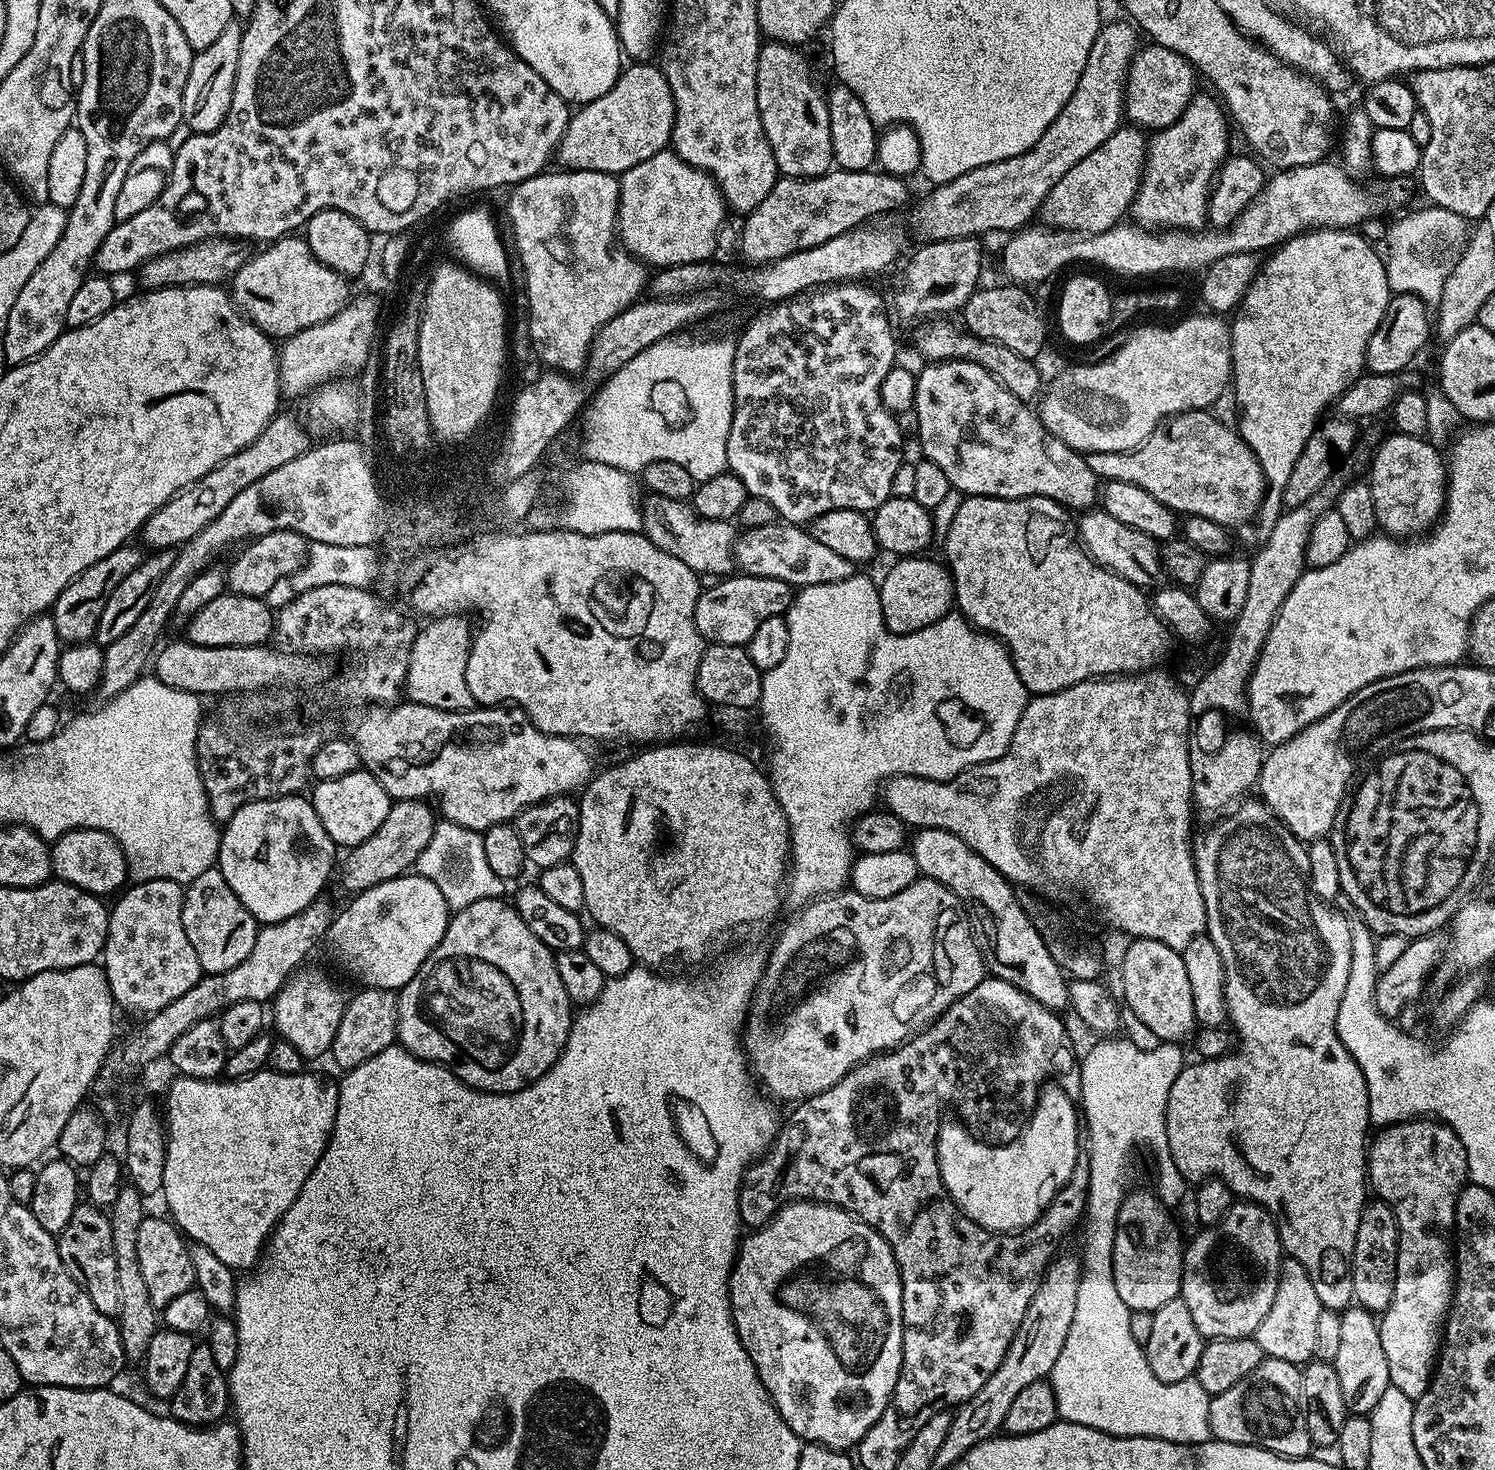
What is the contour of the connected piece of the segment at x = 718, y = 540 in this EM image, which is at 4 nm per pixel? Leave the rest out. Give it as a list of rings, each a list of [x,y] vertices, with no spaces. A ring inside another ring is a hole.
[[[651,494],[645,497],[642,500],[642,532],[650,542],[654,542],[658,550],[674,554],[678,562],[686,562],[686,566],[690,566],[690,570],[697,574],[712,576],[708,578],[724,578],[733,571],[738,528],[732,520],[703,520],[687,500],[662,498]]]

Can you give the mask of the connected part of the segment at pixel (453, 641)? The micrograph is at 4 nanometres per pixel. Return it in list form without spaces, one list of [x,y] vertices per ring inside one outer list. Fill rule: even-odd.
[[[445,614],[429,619],[428,624],[419,629],[416,634],[416,641],[410,650],[410,662],[406,670],[406,682],[404,691],[407,699],[413,704],[422,706],[434,706],[438,710],[447,712],[466,712],[473,707],[474,701],[468,683],[466,682],[466,666],[468,655],[472,649],[472,638],[474,635],[473,625],[468,625],[469,617],[464,614]]]

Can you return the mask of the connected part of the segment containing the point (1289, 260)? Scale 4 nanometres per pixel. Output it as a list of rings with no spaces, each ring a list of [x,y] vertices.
[[[1313,228],[1311,232],[1302,232],[1298,236],[1289,237],[1267,257],[1269,260],[1265,259],[1261,263],[1259,274],[1254,278],[1254,282],[1246,290],[1243,300],[1238,305],[1238,311],[1235,313],[1236,321],[1234,319],[1231,321],[1231,383],[1234,388],[1236,384],[1236,404],[1240,407],[1238,431],[1240,437],[1248,443],[1248,449],[1258,458],[1269,493],[1283,493],[1286,482],[1290,482],[1290,470],[1294,470],[1294,462],[1298,462],[1298,454],[1302,454],[1302,446],[1306,446],[1310,434],[1314,434],[1317,424],[1321,423],[1325,415],[1323,412],[1327,408],[1331,409],[1340,399],[1341,394],[1365,371],[1366,346],[1374,330],[1378,330],[1378,322],[1382,322],[1382,314],[1386,314],[1386,306],[1390,299],[1386,270],[1383,268],[1381,259],[1375,254],[1373,241],[1369,237],[1359,236],[1358,233],[1359,231],[1346,228]]]

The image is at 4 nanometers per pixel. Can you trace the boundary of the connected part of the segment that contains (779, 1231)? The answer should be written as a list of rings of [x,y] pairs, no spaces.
[[[796,1198],[788,1202],[788,1205],[785,1203],[767,1224],[763,1224],[748,1235],[740,1241],[728,1283],[732,1321],[738,1338],[746,1354],[750,1354],[750,1362],[754,1362],[758,1378],[762,1378],[762,1386],[766,1386],[778,1414],[782,1414],[786,1426],[794,1430],[800,1441],[830,1446],[839,1452],[855,1449],[866,1434],[866,1430],[870,1430],[870,1426],[874,1426],[874,1422],[882,1418],[894,1394],[894,1386],[898,1382],[898,1374],[902,1366],[902,1334],[904,1333],[902,1282],[894,1254],[879,1232],[864,1220],[847,1212],[845,1208],[838,1208],[835,1204],[820,1203],[813,1199]]]

